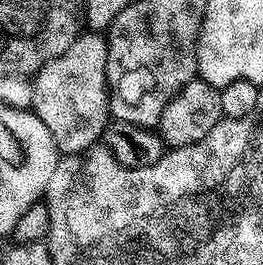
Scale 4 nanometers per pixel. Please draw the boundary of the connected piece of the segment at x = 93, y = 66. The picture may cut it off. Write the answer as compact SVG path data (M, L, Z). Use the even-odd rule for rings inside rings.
M81 33L76 41L67 45L67 53L59 53L47 65L37 70L33 80L32 112L47 125L47 133L55 141L58 152L62 156L79 155L89 150L104 136L105 128L110 122L109 86L107 85L107 39L101 33Z

